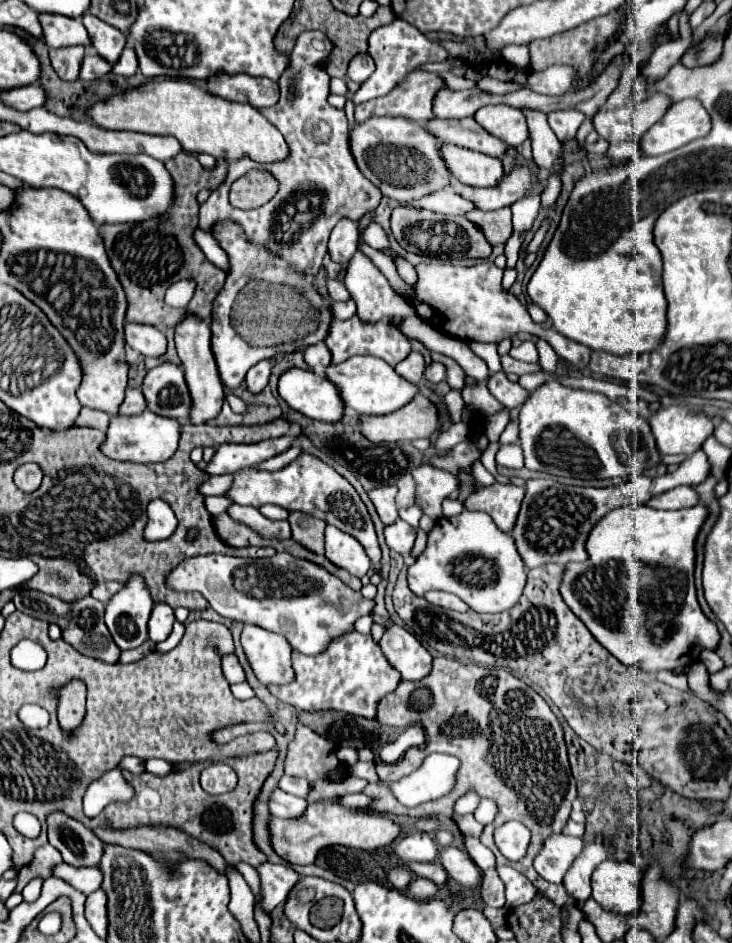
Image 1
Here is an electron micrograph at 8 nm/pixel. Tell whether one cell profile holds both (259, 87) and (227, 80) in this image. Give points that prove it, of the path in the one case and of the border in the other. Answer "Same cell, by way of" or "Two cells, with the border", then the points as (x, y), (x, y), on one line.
Same cell, by way of (243, 81)

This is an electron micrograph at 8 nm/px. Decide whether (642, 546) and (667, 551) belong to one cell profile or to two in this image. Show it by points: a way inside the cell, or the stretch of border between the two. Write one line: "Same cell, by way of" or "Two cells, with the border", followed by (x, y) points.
Same cell, by way of (661, 542)

